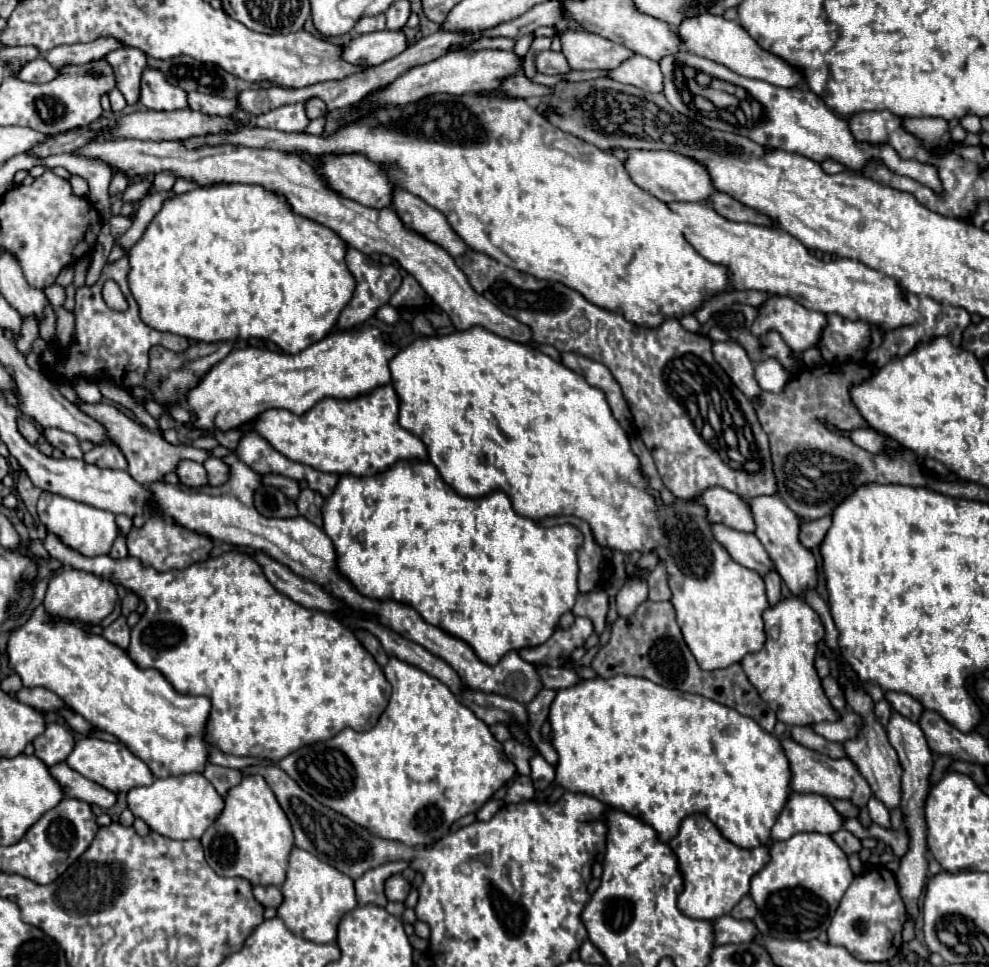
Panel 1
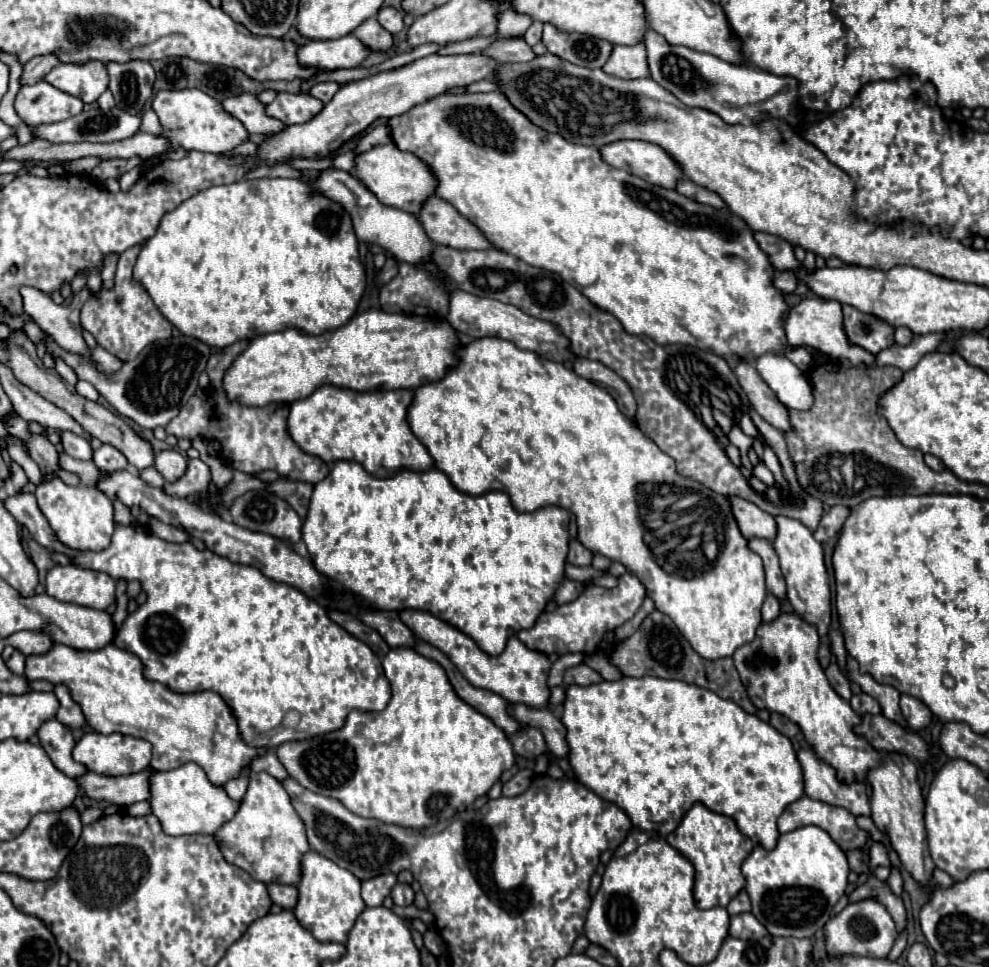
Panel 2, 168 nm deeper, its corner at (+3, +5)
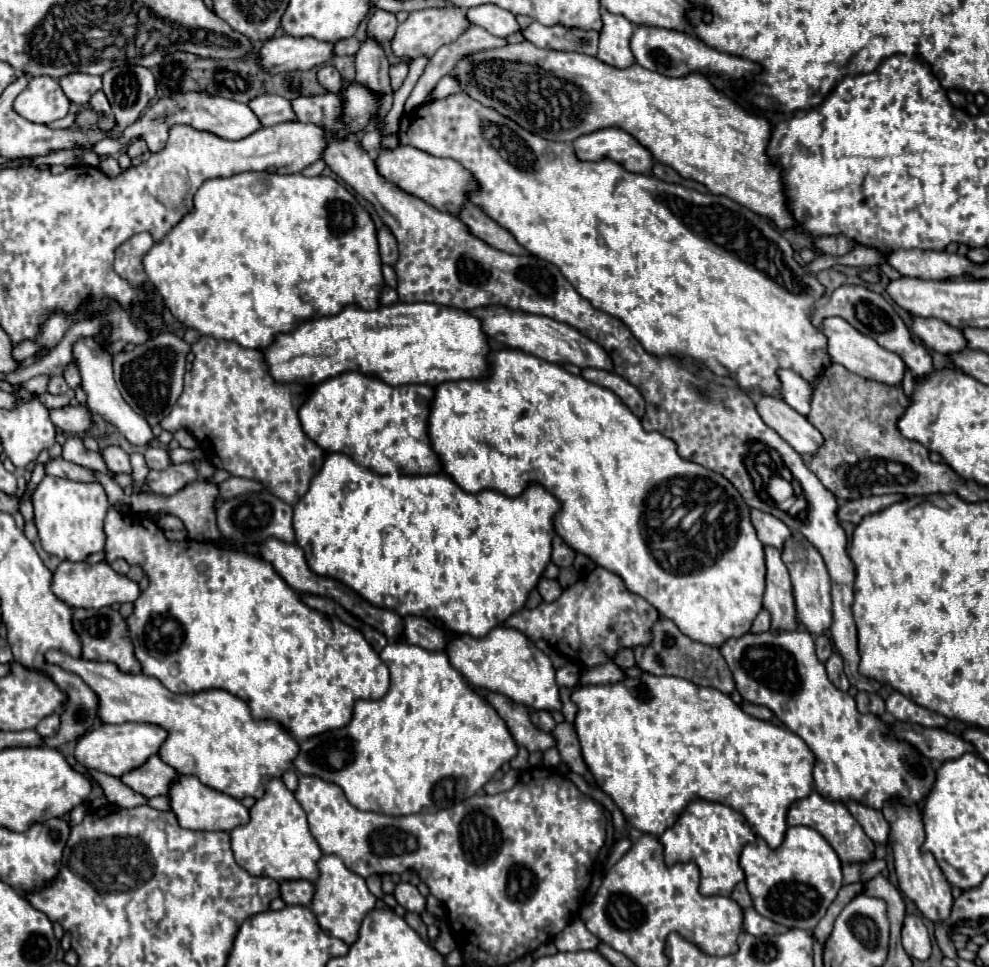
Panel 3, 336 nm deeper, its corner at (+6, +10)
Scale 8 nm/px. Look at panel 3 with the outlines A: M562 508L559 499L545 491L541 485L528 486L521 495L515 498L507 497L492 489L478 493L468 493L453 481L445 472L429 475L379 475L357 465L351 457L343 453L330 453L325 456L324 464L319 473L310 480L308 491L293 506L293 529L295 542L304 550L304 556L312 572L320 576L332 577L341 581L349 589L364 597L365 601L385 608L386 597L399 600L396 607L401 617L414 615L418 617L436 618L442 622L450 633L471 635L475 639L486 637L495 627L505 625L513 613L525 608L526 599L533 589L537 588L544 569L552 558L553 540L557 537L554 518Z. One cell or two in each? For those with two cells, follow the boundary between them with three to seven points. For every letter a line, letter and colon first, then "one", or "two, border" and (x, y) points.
A: one

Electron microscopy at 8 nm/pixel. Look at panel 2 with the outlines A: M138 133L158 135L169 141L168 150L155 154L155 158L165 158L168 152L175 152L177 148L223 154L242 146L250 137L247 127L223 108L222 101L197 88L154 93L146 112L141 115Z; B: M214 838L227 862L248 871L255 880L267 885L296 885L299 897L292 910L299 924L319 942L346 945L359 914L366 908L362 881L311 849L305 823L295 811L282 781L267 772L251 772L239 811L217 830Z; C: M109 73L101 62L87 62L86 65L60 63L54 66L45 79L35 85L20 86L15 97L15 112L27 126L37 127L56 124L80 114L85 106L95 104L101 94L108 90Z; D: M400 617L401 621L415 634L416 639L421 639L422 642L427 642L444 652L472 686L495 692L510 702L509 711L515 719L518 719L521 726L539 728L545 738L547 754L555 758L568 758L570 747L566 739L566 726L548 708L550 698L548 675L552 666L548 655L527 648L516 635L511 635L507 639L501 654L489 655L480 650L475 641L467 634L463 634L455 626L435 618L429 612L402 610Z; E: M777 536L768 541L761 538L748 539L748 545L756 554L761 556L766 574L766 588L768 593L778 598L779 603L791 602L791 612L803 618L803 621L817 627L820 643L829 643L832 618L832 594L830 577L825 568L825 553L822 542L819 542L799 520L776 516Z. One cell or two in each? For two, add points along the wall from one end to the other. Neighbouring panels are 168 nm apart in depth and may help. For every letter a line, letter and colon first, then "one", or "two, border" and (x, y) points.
A: two, border (147, 107), (158, 118), (161, 128), (159, 134)
B: two, border (312, 849), (301, 858), (301, 876), (297, 885)
C: two, border (44, 80), (76, 96), (85, 105)
D: two, border (510, 704), (519, 703), (536, 708), (547, 707)
E: two, border (772, 541), (785, 583), (786, 599)

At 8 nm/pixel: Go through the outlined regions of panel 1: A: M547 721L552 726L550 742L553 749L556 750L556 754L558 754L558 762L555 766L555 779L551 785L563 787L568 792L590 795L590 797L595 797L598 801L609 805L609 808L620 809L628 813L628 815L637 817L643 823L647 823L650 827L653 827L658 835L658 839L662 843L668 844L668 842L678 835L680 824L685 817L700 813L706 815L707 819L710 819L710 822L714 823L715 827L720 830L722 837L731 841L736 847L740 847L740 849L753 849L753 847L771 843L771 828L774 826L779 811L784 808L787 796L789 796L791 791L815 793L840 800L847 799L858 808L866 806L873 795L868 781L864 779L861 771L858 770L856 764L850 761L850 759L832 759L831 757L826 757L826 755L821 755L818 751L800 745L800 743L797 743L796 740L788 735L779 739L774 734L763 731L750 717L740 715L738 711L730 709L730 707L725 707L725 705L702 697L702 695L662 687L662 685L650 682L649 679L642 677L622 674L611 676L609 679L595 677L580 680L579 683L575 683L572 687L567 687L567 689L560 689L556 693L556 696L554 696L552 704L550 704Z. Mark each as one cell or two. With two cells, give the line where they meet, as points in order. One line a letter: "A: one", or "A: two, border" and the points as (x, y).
A: two, border (780, 739), (789, 768), (788, 785), (791, 790)

